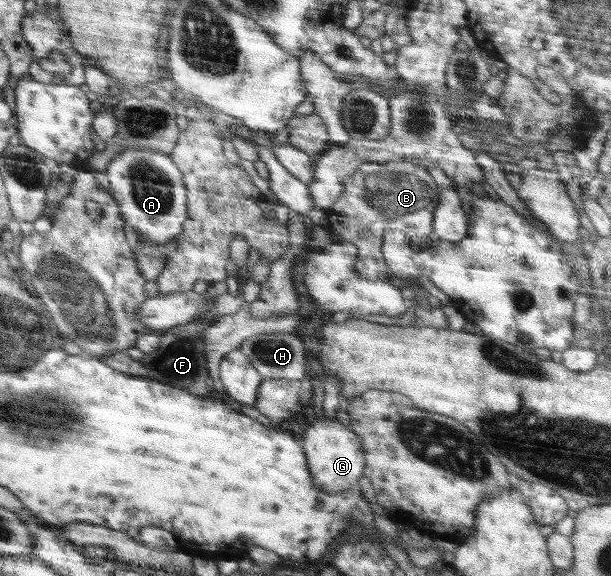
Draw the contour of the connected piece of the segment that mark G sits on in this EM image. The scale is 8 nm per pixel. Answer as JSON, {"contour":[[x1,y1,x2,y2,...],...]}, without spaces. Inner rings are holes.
{"contour":[[321,415,305,429,300,442,307,459,309,475,323,493,347,491,363,480,366,463,361,449,361,437,350,426,343,425,336,418]]}

